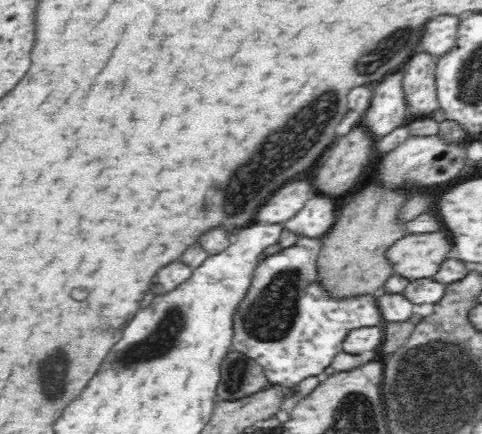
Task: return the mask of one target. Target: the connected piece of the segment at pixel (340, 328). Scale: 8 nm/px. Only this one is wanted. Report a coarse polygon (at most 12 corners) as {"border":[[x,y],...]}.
{"border":[[322,237],[263,257],[230,348],[291,389],[349,330],[381,325],[377,295],[335,297]]}

